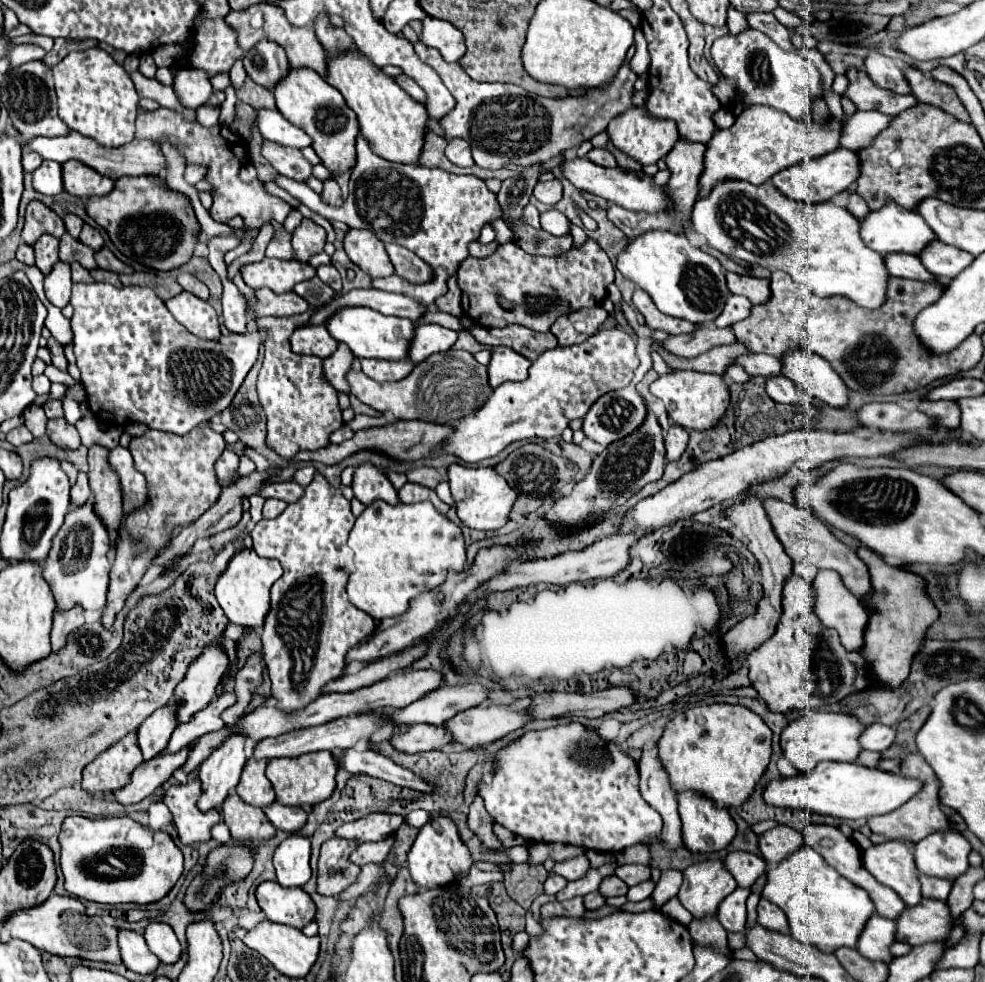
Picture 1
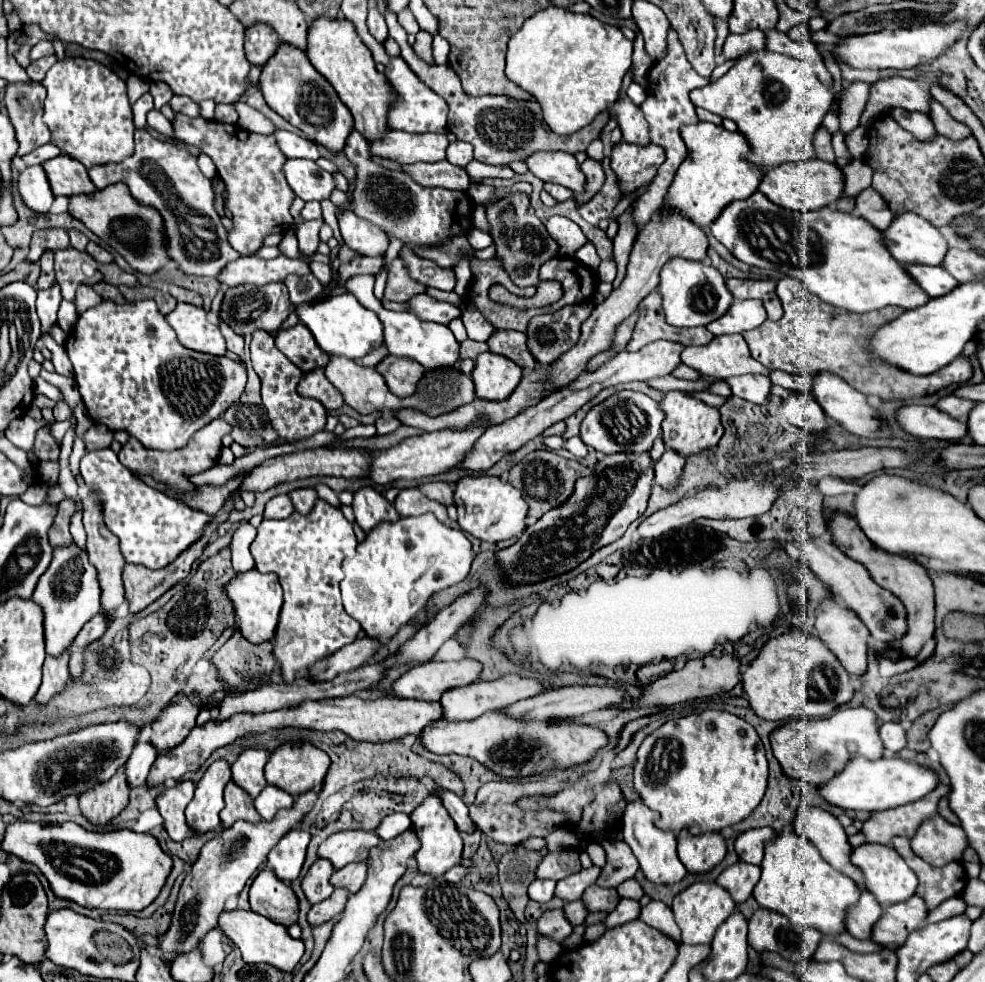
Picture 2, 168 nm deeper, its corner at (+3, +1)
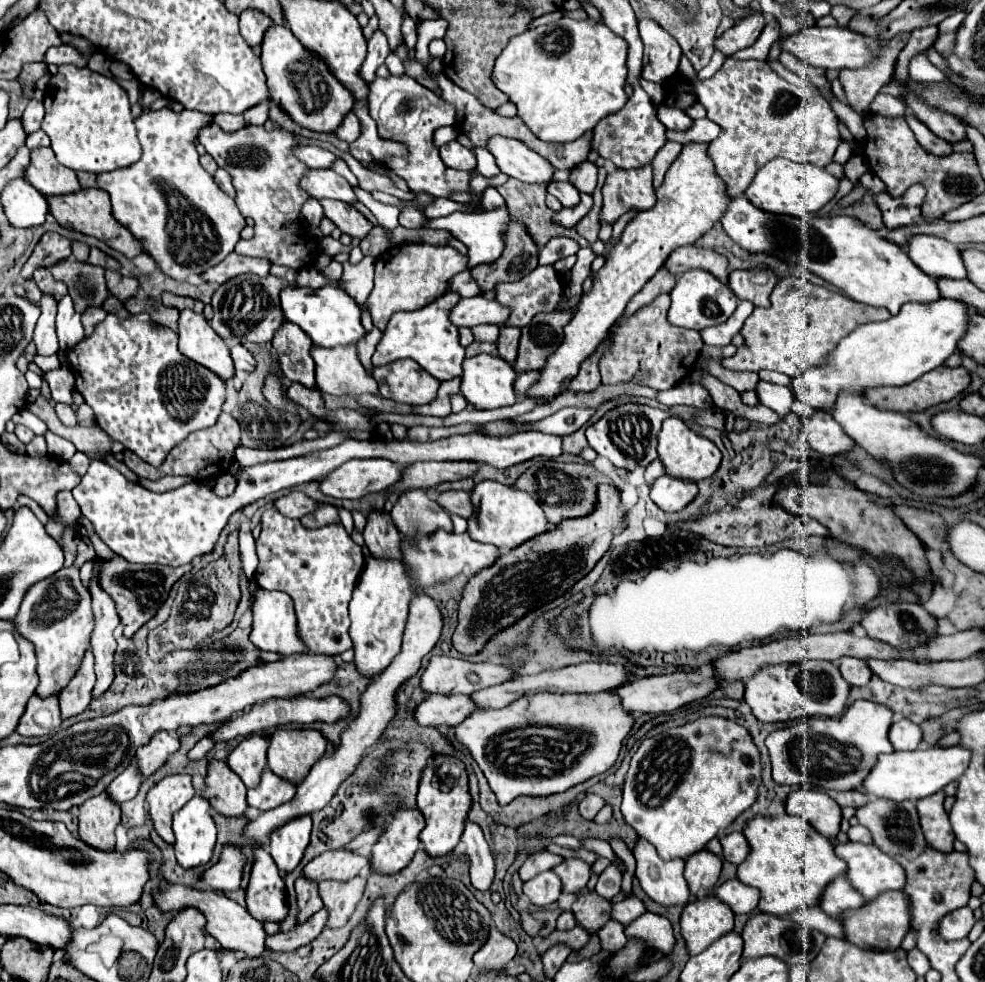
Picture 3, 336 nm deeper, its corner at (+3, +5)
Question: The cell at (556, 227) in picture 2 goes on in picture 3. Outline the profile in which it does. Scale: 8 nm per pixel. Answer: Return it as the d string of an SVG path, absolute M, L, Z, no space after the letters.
M553 238L541 252L539 252L539 264L553 264L565 256L577 254L579 246L571 238Z

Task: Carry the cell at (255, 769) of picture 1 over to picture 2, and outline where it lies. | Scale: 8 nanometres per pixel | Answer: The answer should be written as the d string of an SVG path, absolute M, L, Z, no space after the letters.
M247 748L241 752L237 762L231 766L233 782L241 786L251 798L257 798L261 790L267 786L267 780L263 776L263 768L269 760L269 754L265 750Z

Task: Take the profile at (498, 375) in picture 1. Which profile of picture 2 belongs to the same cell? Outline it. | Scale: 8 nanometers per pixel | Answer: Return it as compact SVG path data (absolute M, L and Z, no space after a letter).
M483 352L475 360L473 382L477 398L483 400L505 400L521 382L523 370L495 352Z

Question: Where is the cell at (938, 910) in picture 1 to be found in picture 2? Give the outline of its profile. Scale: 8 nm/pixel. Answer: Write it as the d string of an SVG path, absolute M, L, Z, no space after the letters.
M917 894L905 902L893 904L883 912L883 918L875 924L873 942L883 944L885 948L897 950L905 944L909 932L921 928L923 920L927 918L927 904Z

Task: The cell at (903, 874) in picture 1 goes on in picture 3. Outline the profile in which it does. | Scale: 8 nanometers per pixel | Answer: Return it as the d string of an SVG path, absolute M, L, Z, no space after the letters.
M845 842L835 846L835 854L847 862L847 880L865 900L873 900L885 890L901 890L905 886L901 866L875 844Z

